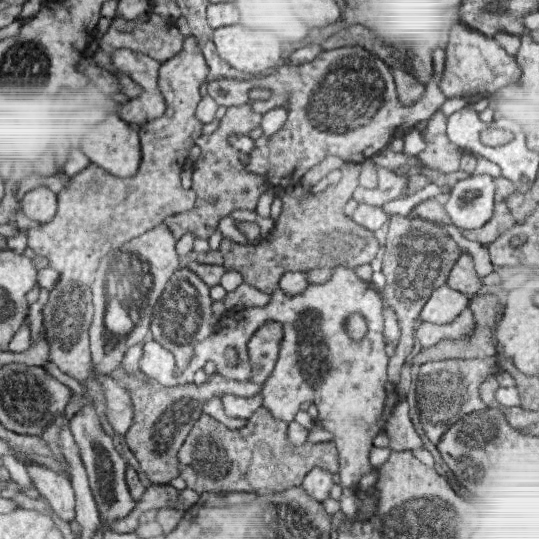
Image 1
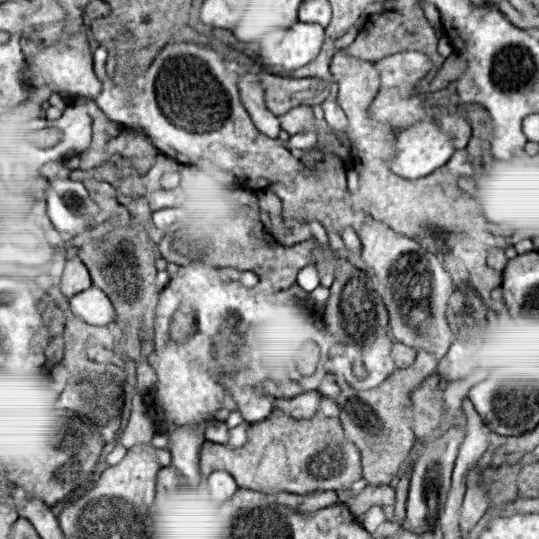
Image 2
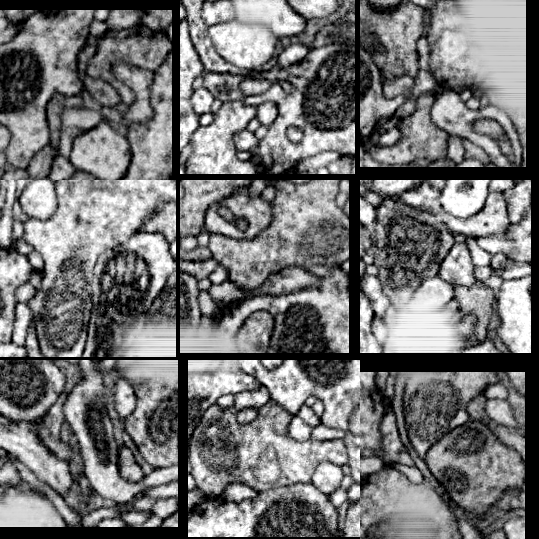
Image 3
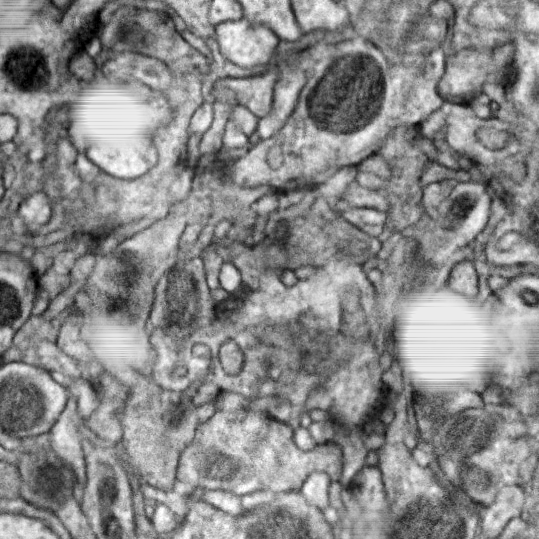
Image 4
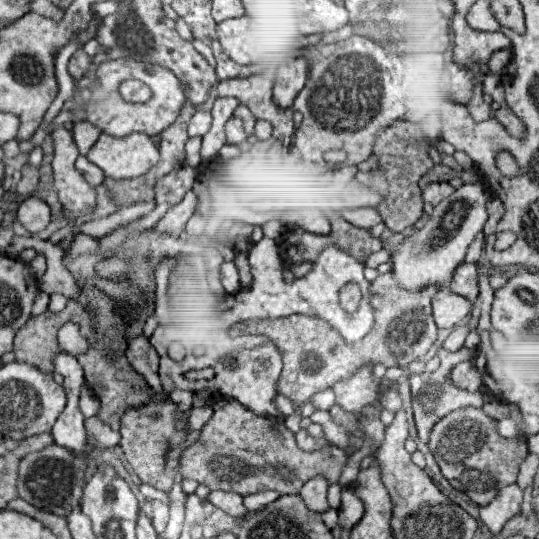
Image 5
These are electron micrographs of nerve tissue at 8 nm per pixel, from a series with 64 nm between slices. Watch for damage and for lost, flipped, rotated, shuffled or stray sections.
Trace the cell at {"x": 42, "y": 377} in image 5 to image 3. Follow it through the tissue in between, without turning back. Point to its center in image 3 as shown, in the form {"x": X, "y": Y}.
{"x": 23, "y": 386}

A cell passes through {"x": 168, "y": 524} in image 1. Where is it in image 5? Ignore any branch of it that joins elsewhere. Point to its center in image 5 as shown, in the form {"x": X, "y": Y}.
{"x": 160, "y": 518}

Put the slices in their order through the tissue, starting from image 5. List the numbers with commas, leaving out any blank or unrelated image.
5, 4, 2, 1, 3

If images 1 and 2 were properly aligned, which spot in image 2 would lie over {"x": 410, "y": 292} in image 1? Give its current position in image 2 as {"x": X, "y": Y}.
{"x": 128, "y": 292}

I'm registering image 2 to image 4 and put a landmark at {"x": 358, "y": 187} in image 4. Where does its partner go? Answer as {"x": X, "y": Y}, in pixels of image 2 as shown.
{"x": 180, "y": 187}

